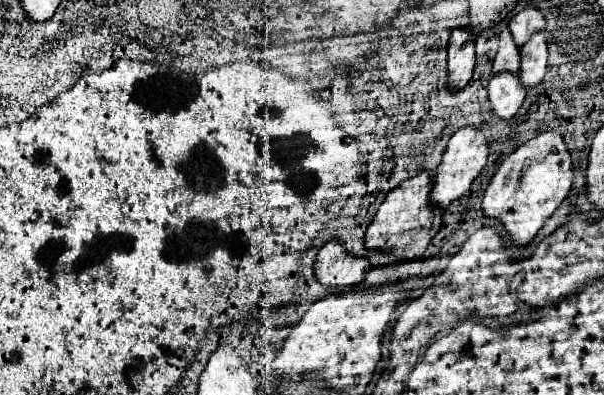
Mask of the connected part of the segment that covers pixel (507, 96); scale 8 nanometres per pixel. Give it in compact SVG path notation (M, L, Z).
M499 73L489 81L489 109L497 119L511 119L525 101L525 89L513 73Z

